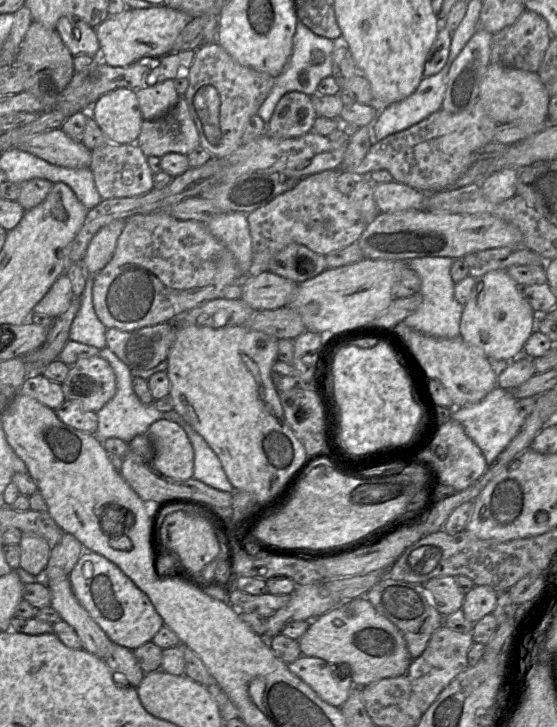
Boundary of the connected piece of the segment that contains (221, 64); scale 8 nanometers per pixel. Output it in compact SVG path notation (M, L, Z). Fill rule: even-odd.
M217 42L202 45L188 71L189 85L184 97L196 125L200 146L220 158L242 145L241 137L249 119L257 115L276 78L239 64Z

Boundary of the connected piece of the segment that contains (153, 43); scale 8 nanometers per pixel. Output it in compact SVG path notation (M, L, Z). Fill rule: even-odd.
M164 4L148 9L126 9L120 15L108 16L96 28L100 61L112 67L125 67L143 58L165 56L172 52L177 37L192 19L185 12Z

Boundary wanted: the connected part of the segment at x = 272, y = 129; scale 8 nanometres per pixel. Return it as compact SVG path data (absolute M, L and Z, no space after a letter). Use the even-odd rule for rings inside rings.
M289 92L278 101L265 134L276 139L305 135L317 118L311 97L302 92Z

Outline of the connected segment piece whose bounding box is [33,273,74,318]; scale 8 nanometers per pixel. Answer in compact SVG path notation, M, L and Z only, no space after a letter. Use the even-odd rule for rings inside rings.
M64 273L56 279L47 294L35 305L33 313L56 318L69 308L73 299L71 282Z

